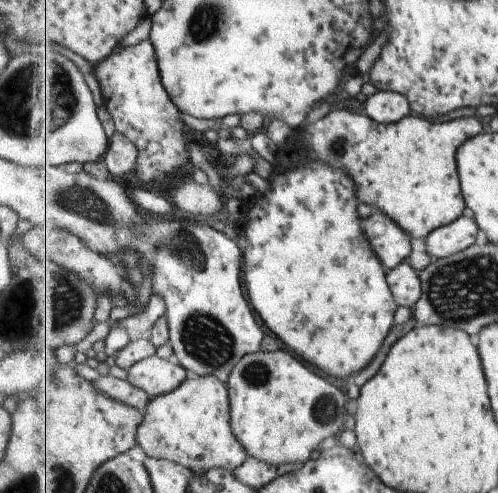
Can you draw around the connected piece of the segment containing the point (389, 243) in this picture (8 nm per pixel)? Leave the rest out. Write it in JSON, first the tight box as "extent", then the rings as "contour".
{"extent":[363,214,412,272],"contour":[[[373,214],[363,220],[365,236],[387,272],[409,258],[412,238],[386,214]]]}

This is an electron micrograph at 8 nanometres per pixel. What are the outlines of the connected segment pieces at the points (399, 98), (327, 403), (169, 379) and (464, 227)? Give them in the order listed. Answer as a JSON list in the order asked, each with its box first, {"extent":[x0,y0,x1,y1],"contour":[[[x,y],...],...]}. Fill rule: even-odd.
[{"extent":[365,91,413,123],"contour":[[[378,91],[365,101],[366,114],[380,123],[398,123],[413,114],[408,98],[395,91]]]},{"extent":[227,350,348,467],"contour":[[[287,350],[259,351],[245,355],[235,366],[227,381],[230,391],[231,424],[235,438],[243,445],[249,457],[256,458],[273,467],[283,464],[304,464],[317,455],[323,440],[345,428],[348,416],[345,408],[347,395],[333,382],[313,372],[307,364],[295,358]]]},{"extent":[127,355,191,400],"contour":[[[156,355],[143,359],[127,372],[127,380],[133,386],[144,390],[151,400],[169,394],[179,388],[188,376],[191,376],[188,370],[175,359],[161,359]]]},{"extent":[427,213,482,259],"contour":[[[470,213],[454,223],[438,228],[427,238],[428,251],[435,259],[457,254],[482,240],[480,226]]]}]

